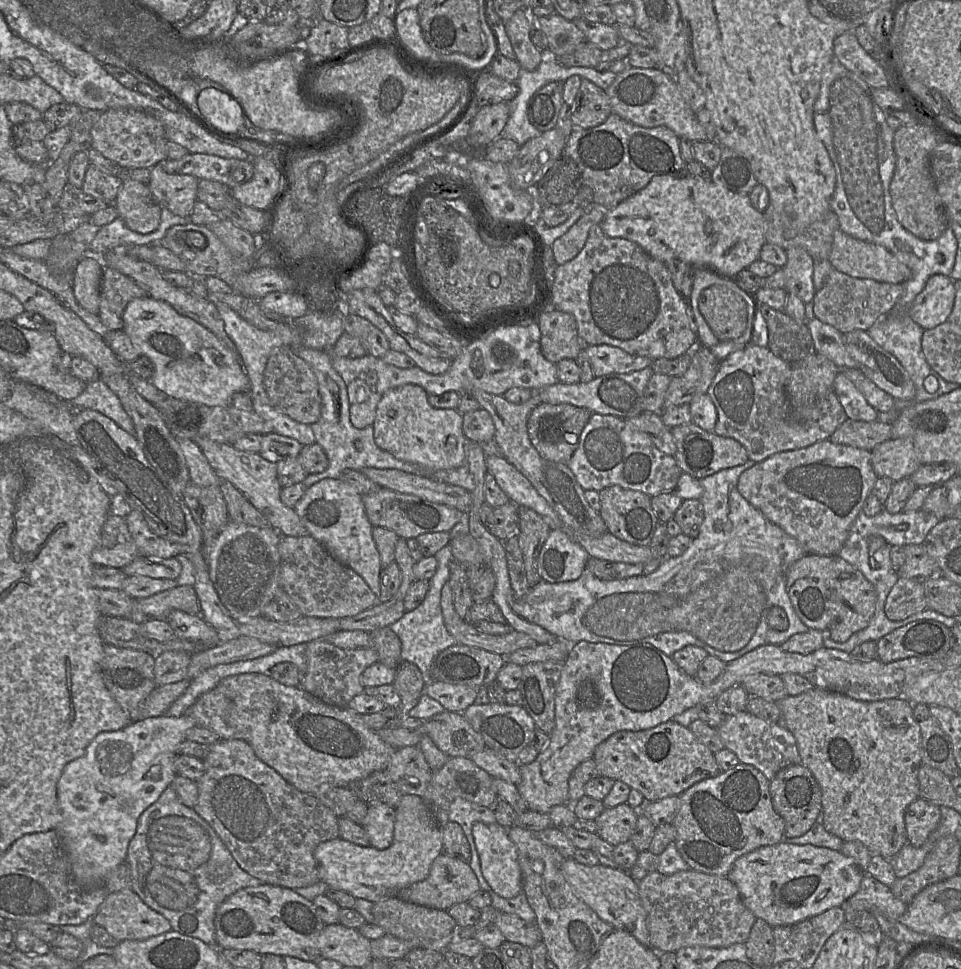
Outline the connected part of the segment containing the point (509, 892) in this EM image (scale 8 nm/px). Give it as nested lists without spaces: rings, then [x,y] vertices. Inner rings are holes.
[[[476,822],[472,835],[487,883],[505,899],[516,897],[522,891],[522,874],[517,849],[509,839],[507,829],[497,823]]]

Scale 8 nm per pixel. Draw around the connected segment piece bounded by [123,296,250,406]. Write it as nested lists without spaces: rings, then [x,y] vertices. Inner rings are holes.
[[[150,296],[131,300],[123,313],[123,330],[140,355],[146,355],[155,366],[151,382],[168,396],[207,406],[226,406],[237,392],[249,392],[250,379],[241,360],[214,333],[195,320],[179,314],[169,303]]]

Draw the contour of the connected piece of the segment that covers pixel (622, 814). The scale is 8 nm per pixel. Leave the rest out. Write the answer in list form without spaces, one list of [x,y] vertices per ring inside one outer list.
[[[624,803],[612,808],[605,808],[594,820],[596,834],[612,846],[628,842],[633,834],[639,816],[636,810]]]

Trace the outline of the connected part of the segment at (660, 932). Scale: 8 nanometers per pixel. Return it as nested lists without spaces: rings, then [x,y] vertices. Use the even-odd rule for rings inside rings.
[[[692,869],[663,875],[654,871],[638,882],[639,895],[646,911],[650,944],[658,953],[676,952],[686,947],[724,948],[745,943],[757,919],[743,904],[736,885],[727,877],[706,874]]]

